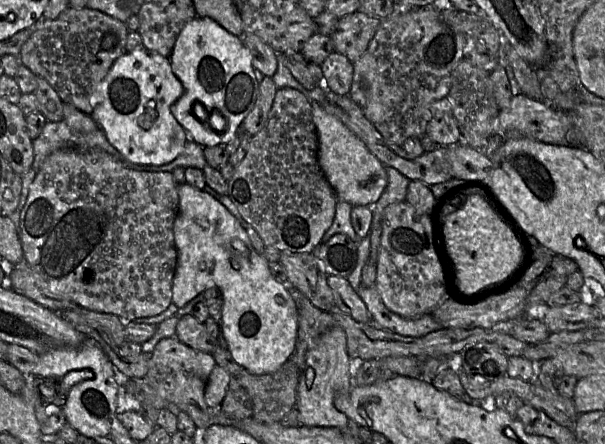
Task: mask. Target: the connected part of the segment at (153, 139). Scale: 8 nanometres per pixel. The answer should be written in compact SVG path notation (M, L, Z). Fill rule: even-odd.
M145 47L136 48L131 52L126 52L122 56L120 56L112 65L111 69L107 73L106 77L96 88L93 99L93 111L92 118L97 123L100 129L102 129L106 135L109 143L128 161L134 164L141 165L164 165L172 162L184 149L189 135L186 130L180 125L180 123L176 120L174 115L172 114L171 107L172 105L182 96L184 93L184 87L180 80L176 77L176 75L172 71L171 62L169 57L165 57L155 51L149 50Z

